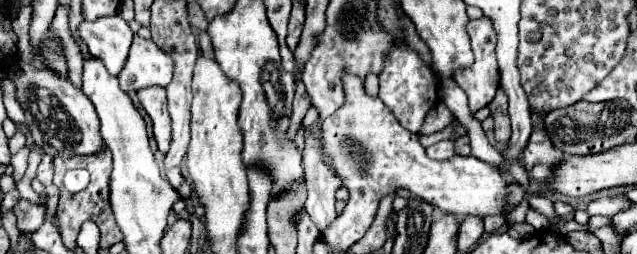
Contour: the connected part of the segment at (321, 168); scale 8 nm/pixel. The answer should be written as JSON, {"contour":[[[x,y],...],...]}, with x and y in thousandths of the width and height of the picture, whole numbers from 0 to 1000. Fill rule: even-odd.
{"contour":[[[480,512],[477,535],[477,591],[474,591],[474,646],[480,677],[480,835],[487,843],[490,874],[499,890],[499,906],[509,906],[518,874],[527,866],[527,748],[537,740],[537,701],[524,677],[521,654],[515,654],[502,543],[490,520]]]}

